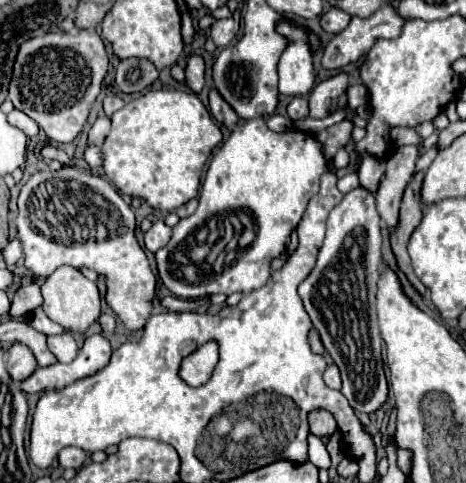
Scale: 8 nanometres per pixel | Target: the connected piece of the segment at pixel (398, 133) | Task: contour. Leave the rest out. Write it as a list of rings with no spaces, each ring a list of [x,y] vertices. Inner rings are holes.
[[[400,126],[392,128],[392,136],[390,136],[390,138],[394,138],[394,144],[396,144],[396,146],[418,144],[418,142],[420,142],[418,134],[416,134],[412,128],[400,128]]]

